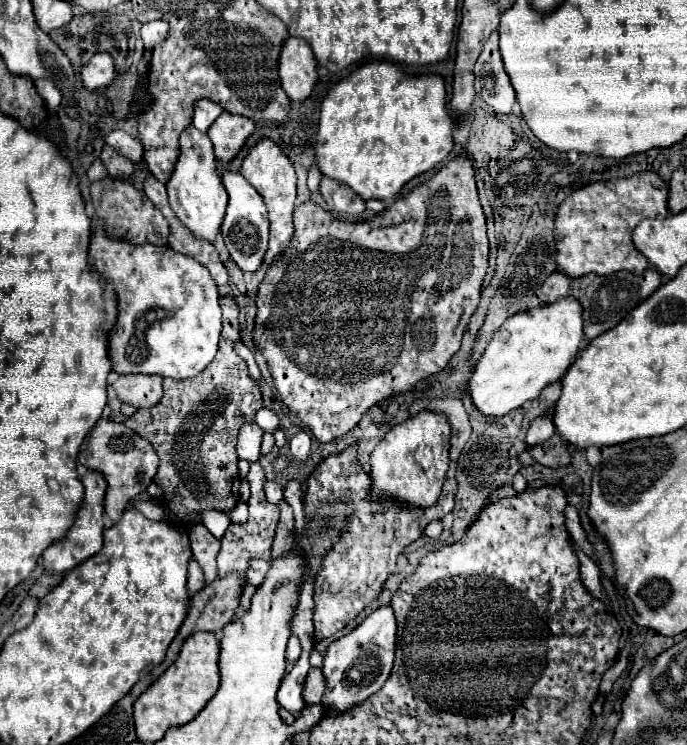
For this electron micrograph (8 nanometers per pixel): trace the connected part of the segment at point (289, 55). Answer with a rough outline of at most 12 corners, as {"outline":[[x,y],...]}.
{"outline":[[287,37],[279,79],[291,101],[311,95],[317,61],[309,43]]}

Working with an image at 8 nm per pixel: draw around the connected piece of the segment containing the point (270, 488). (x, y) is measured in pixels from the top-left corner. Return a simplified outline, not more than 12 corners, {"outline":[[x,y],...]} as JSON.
{"outline":[[267,480],[265,495],[270,503],[278,505],[283,489],[276,481]]}

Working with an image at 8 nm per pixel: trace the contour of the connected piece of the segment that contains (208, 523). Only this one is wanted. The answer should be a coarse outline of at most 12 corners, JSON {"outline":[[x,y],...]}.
{"outline":[[205,511],[203,525],[221,539],[231,525],[227,513]]}

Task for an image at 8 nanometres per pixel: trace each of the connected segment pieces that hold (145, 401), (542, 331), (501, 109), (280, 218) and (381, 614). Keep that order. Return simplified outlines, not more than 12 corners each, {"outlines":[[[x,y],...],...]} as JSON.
{"outlines":[[[119,375],[111,385],[123,403],[153,407],[161,395],[159,375]],[[575,297],[511,315],[469,381],[505,415],[559,381],[585,341]],[[497,31],[475,63],[477,95],[511,113],[515,93],[503,69]],[[271,139],[253,145],[241,173],[269,211],[265,263],[293,235],[295,169]],[[391,605],[327,647],[323,705],[377,693],[393,669]]]}

